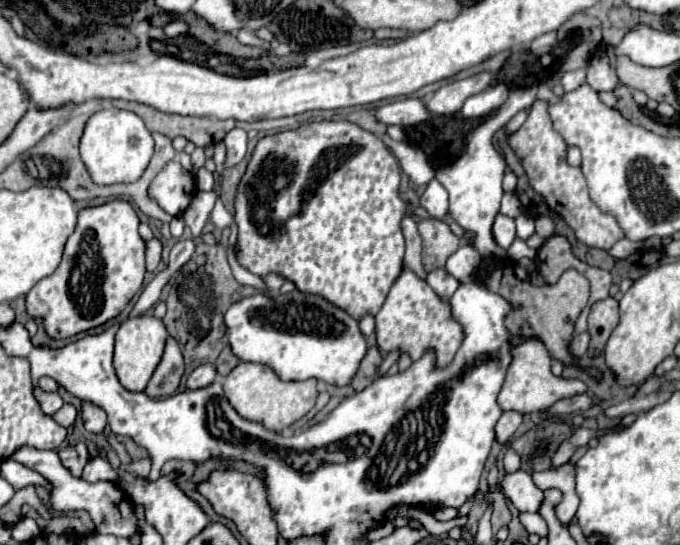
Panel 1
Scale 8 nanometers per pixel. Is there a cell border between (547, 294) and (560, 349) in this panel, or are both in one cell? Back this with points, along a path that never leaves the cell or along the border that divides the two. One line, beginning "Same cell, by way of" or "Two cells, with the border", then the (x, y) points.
Same cell, by way of (552, 320)

